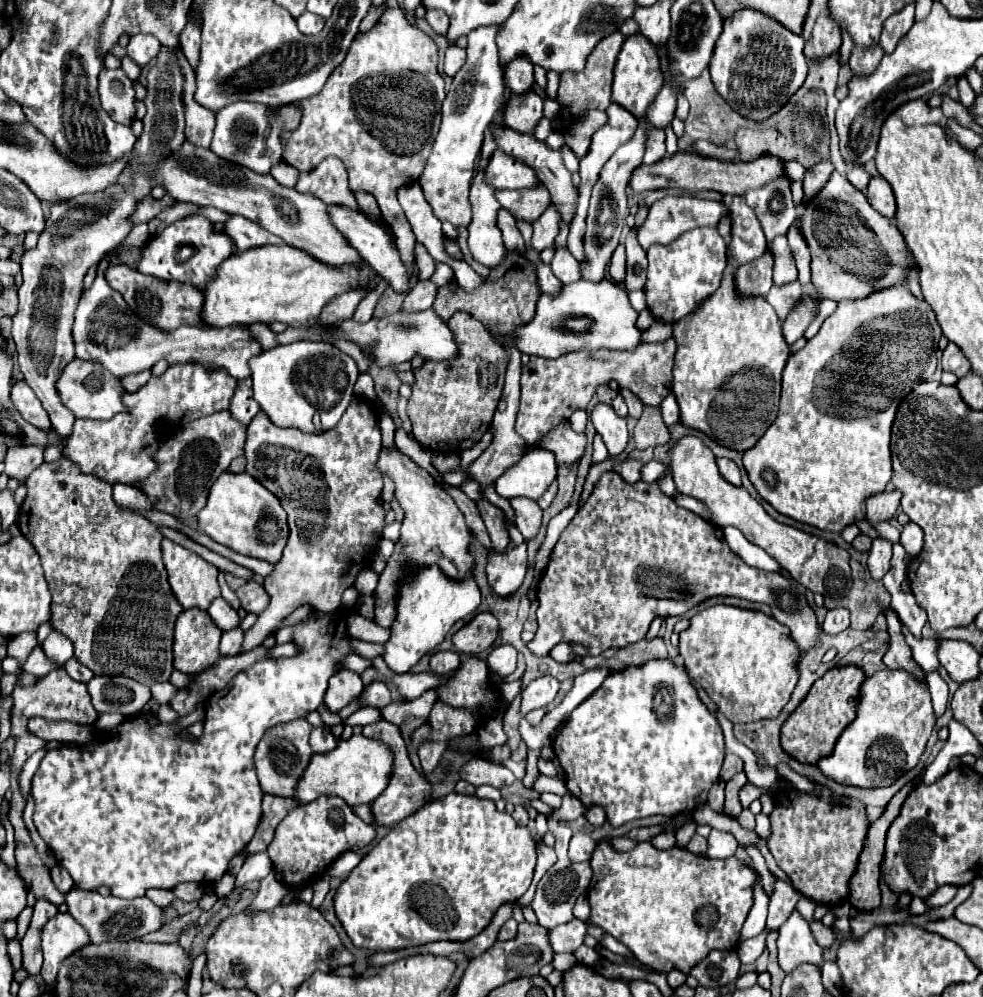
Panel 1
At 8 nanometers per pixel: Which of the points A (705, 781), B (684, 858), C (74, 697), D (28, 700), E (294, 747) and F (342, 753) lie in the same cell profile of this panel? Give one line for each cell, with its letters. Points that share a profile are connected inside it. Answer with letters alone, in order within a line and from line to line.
A
B
C D
E
F

